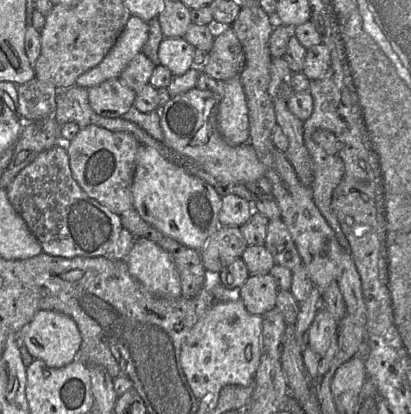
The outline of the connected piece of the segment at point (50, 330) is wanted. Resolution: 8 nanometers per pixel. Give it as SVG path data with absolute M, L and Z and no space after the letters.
M38 311L20 334L20 342L34 359L61 368L78 358L81 335L75 321L60 312Z

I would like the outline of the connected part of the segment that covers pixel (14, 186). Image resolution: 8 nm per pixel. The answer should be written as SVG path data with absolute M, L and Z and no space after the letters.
M59 143L41 152L30 164L23 168L6 188L8 199L40 243L42 252L62 257L104 256L123 228L120 215L89 197L78 185L70 169L65 144Z

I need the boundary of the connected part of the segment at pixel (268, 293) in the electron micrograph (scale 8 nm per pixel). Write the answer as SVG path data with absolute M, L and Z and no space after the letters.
M270 272L251 274L238 290L238 297L249 313L263 316L276 306L278 291Z

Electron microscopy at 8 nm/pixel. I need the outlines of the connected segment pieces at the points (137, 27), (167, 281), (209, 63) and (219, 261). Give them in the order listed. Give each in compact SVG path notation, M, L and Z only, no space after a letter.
M130 16L115 45L95 67L80 75L76 85L91 88L106 80L119 78L128 63L142 51L148 39L148 23L137 16Z
M136 238L126 257L129 273L149 291L181 296L180 277L172 256L157 243Z
M231 27L215 30L214 44L203 66L198 67L218 82L239 76L245 65L242 45Z
M219 227L201 250L201 260L209 274L218 274L224 267L241 258L248 244L240 227Z

